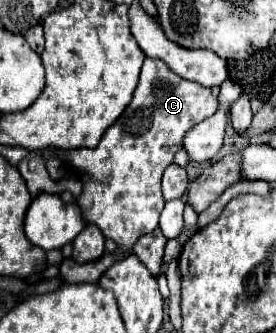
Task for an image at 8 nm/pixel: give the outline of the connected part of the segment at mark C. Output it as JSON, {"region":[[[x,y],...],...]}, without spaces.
{"region":[[[146,58],[132,104],[104,132],[96,148],[44,148],[38,156],[54,154],[66,162],[84,184],[78,200],[82,216],[118,246],[132,248],[140,236],[158,228],[160,212],[164,208],[160,180],[166,166],[174,160],[174,154],[182,148],[186,132],[214,114],[216,106],[218,102],[210,88],[182,80],[182,76],[170,72],[162,60]]]}

